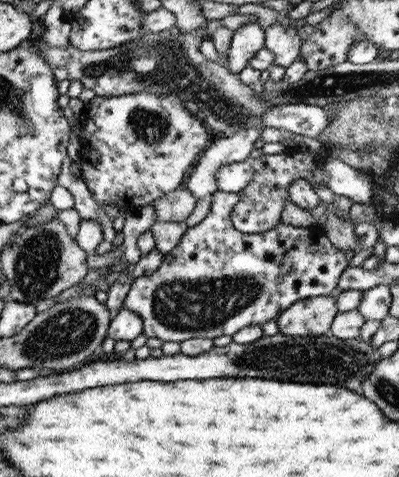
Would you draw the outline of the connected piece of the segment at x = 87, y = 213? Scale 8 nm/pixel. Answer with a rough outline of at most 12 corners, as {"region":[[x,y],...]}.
{"region":[[67,156],[57,175],[57,185],[73,198],[80,218],[101,223],[102,240],[111,242],[115,231],[87,186],[69,170]]}

